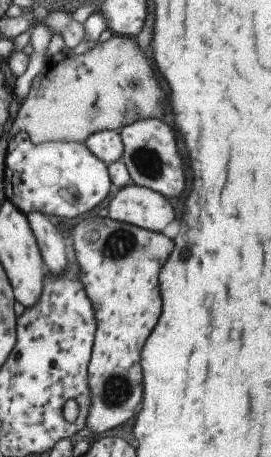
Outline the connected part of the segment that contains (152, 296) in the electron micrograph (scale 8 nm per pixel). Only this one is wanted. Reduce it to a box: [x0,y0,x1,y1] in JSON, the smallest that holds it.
[67,215,172,435]

